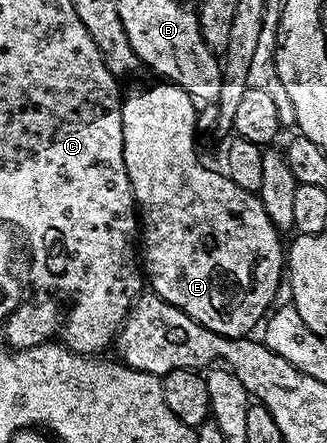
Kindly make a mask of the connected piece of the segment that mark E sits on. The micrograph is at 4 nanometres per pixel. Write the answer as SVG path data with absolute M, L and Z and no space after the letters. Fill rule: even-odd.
M157 82L147 88L134 88L130 93L125 93L122 102L122 129L124 130L124 166L128 170L128 178L132 182L134 191L134 203L140 213L140 260L144 265L144 276L152 287L153 295L159 296L164 302L176 306L188 318L192 318L197 324L202 324L208 330L212 330L221 336L245 337L254 327L263 323L264 317L271 311L275 303L274 295L278 292L278 283L284 280L284 240L280 237L280 229L274 225L264 214L264 206L259 202L255 193L248 190L240 190L236 182L232 182L221 171L213 172L205 168L198 161L198 148L194 145L194 131L200 128L200 112L196 107L194 97L187 94L179 84L169 82Z

